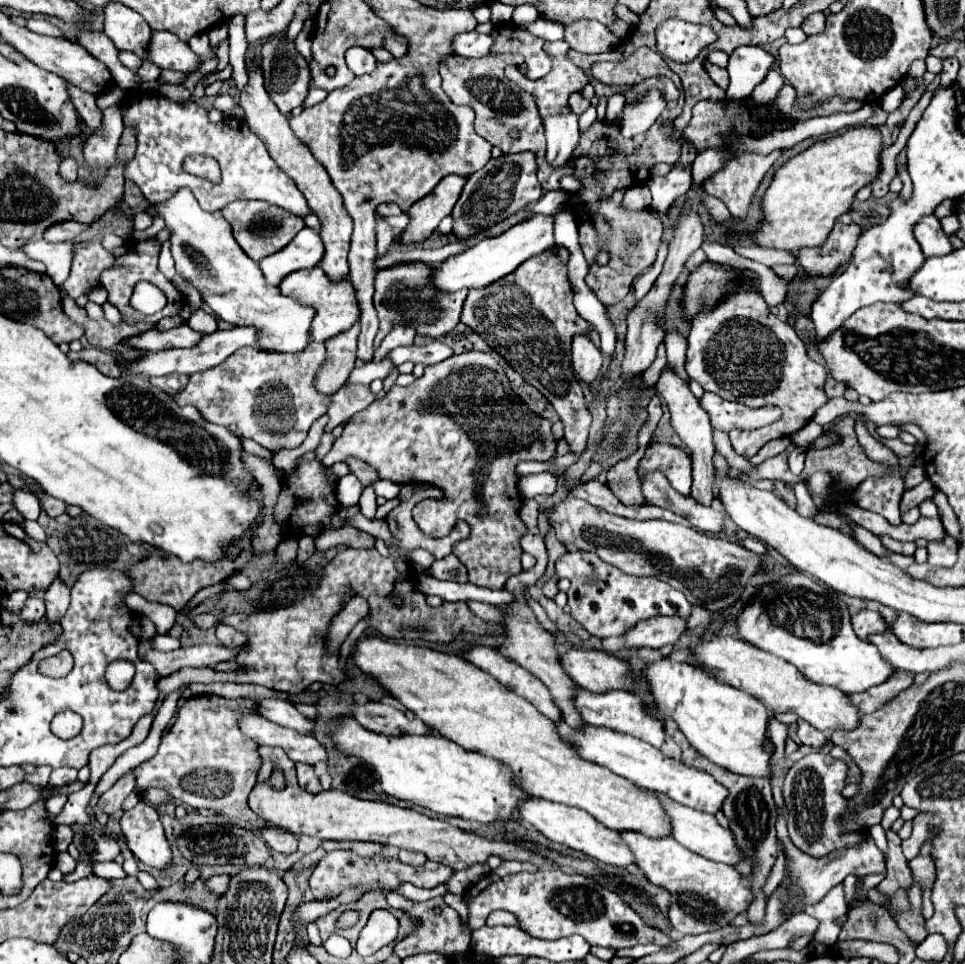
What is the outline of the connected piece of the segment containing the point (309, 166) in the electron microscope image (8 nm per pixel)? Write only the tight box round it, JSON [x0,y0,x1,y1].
[238,49,352,277]

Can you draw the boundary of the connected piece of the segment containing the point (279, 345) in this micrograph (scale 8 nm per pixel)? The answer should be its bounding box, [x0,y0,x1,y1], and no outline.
[148,189,316,353]

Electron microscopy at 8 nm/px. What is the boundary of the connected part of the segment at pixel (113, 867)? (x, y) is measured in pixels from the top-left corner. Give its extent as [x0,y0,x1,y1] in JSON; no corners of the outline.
[92,861,128,879]

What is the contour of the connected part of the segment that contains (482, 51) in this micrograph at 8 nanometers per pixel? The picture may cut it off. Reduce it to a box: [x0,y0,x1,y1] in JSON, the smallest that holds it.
[454,33,494,57]

